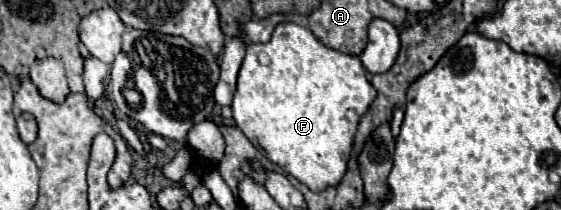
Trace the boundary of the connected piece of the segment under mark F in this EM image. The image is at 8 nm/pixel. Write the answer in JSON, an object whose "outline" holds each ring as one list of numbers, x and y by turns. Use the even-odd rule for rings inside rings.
{"outline":[[284,22,276,26,272,38,266,44,248,44,238,72,238,88,232,100,232,118,246,137,254,145,264,148,266,156,286,174,292,174,310,190,322,192,342,182,354,146,358,122,362,114,370,110,370,102,374,102,374,98,376,90,370,86,358,56,332,50,318,42,310,28]]}

